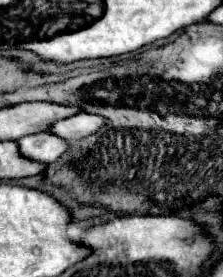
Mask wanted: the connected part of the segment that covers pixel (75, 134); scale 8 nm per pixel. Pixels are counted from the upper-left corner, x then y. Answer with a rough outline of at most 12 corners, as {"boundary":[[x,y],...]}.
{"boundary":[[82,112],[50,128],[66,140],[90,136],[108,120]]}

